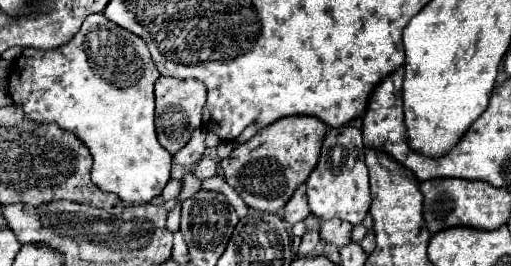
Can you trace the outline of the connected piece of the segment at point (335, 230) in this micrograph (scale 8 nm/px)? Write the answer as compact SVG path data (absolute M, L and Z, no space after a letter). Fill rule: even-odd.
M337 219L321 221L321 227L319 227L321 239L337 245L339 249L341 249L343 245L349 245L349 243L351 243L351 231L353 231L353 225L351 225L351 223L341 223L341 221L337 221Z

